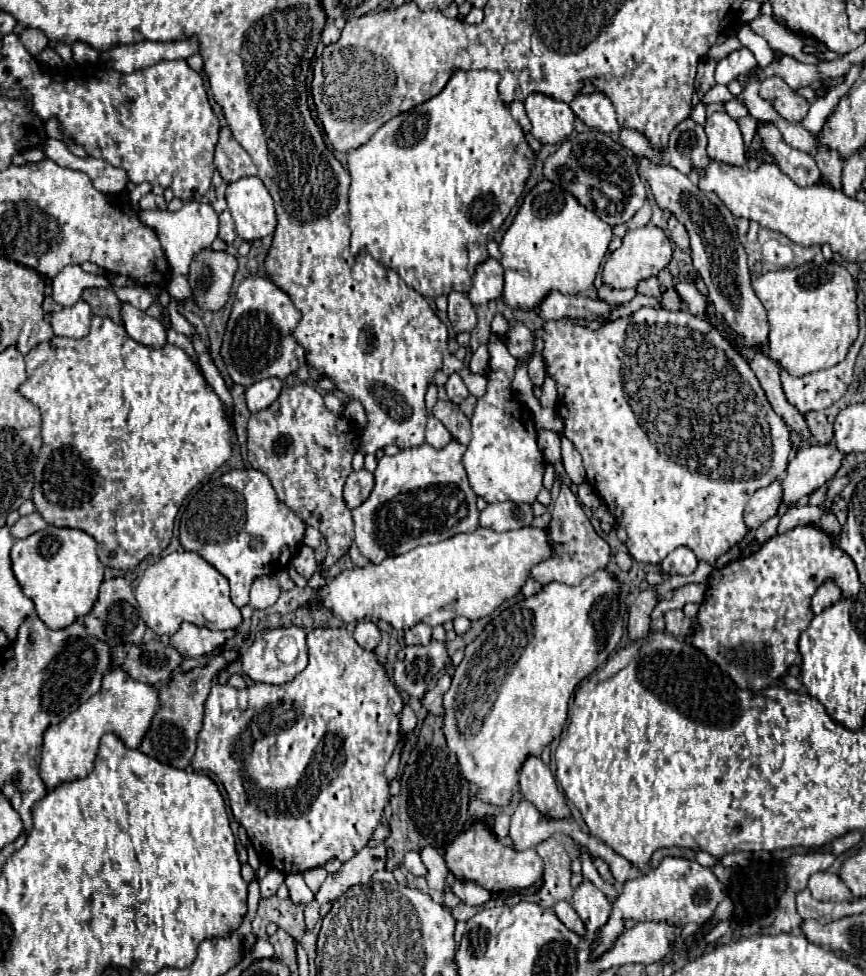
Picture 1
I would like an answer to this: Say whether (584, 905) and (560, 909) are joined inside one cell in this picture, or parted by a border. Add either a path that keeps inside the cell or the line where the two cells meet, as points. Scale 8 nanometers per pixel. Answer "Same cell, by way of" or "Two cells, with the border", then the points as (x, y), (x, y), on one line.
Two cells, with the border (572, 903), (575, 912), (577, 912), (579, 918), (581, 918), (581, 920), (585, 923), (586, 936)

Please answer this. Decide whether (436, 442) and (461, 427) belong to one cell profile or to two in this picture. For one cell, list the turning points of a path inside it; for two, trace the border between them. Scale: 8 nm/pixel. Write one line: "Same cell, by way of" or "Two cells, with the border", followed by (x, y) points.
Two cells, with the border (431, 413), (445, 425), (445, 428), (449, 430), (454, 439)

